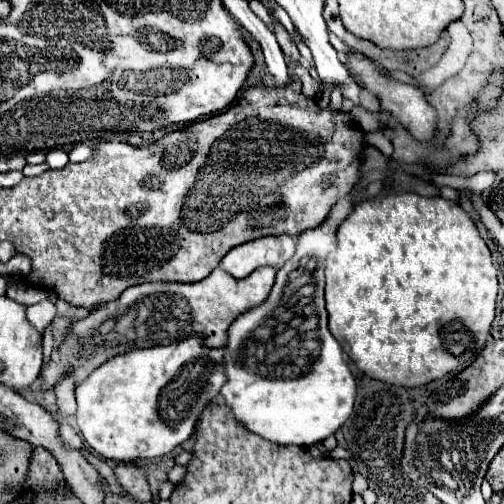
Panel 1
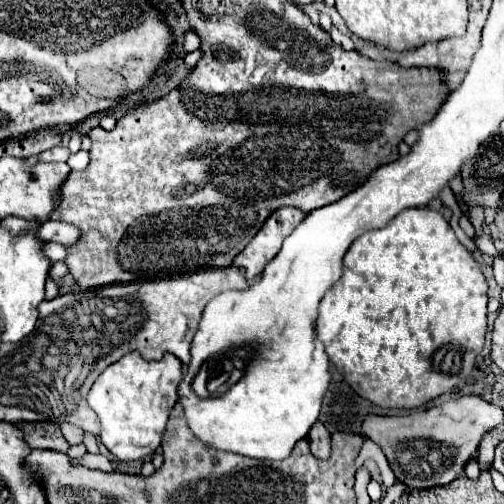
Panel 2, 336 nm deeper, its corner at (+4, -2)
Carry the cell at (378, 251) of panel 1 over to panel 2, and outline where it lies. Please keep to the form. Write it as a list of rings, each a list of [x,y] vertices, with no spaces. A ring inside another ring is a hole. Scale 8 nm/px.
[[[410,208],[410,210],[400,212],[388,226],[378,228],[378,230],[368,230],[366,234],[356,238],[356,242],[352,242],[352,246],[348,248],[348,252],[344,256],[342,278],[320,300],[318,338],[326,346],[326,354],[328,354],[330,362],[338,368],[338,372],[346,378],[346,382],[362,398],[366,398],[382,408],[418,408],[418,406],[430,402],[432,398],[454,390],[458,386],[458,382],[462,382],[472,372],[476,356],[484,348],[486,312],[488,312],[486,310],[486,302],[488,302],[486,292],[488,292],[488,282],[486,282],[480,266],[476,264],[472,254],[462,246],[462,242],[456,238],[456,234],[450,228],[450,224],[446,222],[446,218],[440,212],[430,210],[430,208]]]

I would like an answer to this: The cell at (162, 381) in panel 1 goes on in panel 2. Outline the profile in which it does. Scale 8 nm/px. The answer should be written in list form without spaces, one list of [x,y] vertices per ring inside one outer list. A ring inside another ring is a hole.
[[[138,352],[126,354],[98,376],[86,400],[100,418],[98,438],[118,460],[140,460],[156,452],[170,410],[178,400],[178,384],[182,378],[182,362],[176,356],[166,354],[162,360],[146,362]]]

